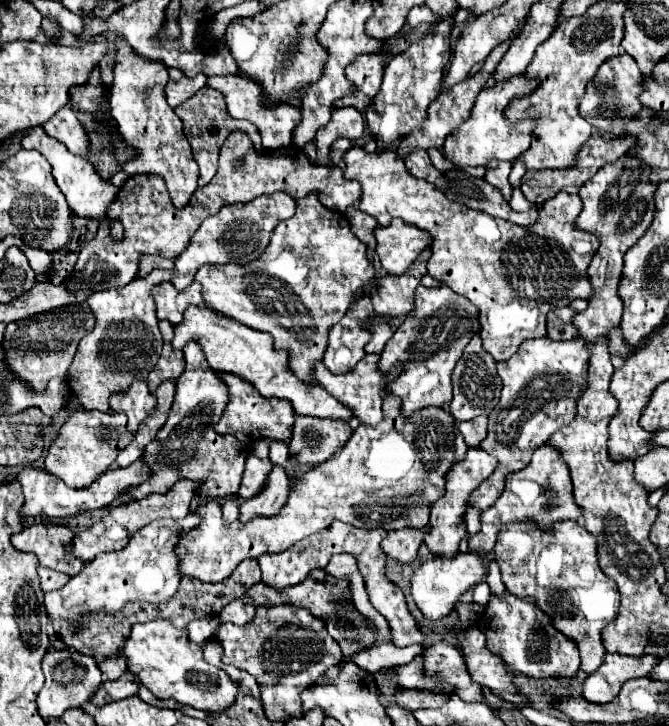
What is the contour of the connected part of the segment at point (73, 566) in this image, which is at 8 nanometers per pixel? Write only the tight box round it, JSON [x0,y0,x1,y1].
[11,524,83,576]

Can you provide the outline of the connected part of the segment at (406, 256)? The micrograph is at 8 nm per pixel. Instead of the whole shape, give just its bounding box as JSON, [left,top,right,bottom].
[375,220,431,274]

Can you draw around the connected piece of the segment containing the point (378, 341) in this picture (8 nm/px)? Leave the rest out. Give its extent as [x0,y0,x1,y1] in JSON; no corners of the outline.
[367,324,393,354]

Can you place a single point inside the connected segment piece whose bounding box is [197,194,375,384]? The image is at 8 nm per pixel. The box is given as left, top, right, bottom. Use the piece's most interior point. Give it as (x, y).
(297, 302)

